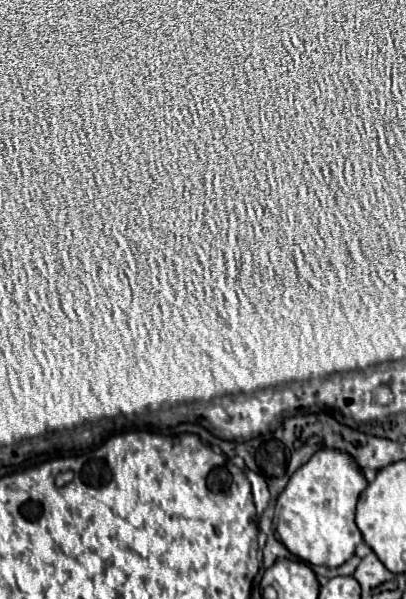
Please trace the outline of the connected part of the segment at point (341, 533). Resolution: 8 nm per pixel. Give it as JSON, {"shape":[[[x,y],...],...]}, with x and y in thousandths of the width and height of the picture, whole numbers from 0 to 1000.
{"shape":[[[810,748],[786,751],[717,795],[707,815],[682,835],[682,891],[702,915],[761,942],[791,942],[805,948],[850,942],[874,925],[879,908],[894,905],[874,875],[874,845],[899,811],[904,801],[869,775],[865,761]]]}

